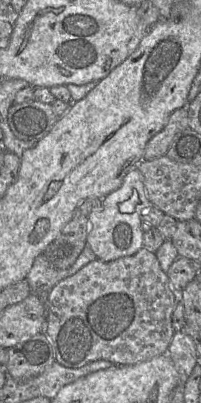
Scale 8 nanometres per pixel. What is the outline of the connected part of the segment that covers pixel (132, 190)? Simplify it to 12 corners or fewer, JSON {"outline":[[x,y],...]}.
{"outline":[[142,174],[88,215],[86,244],[104,262],[143,247],[142,214],[153,206]]}

